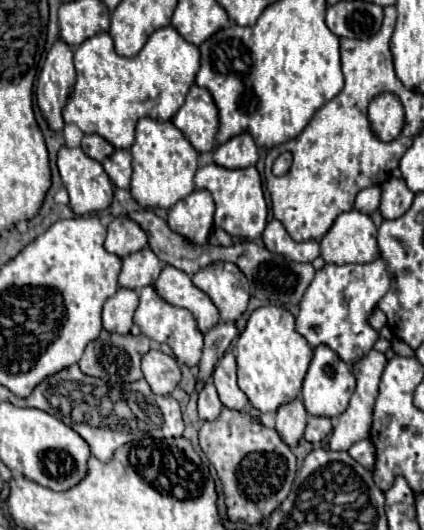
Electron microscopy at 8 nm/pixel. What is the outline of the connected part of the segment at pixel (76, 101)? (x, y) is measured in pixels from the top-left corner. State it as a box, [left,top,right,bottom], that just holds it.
[62,26,200,148]

